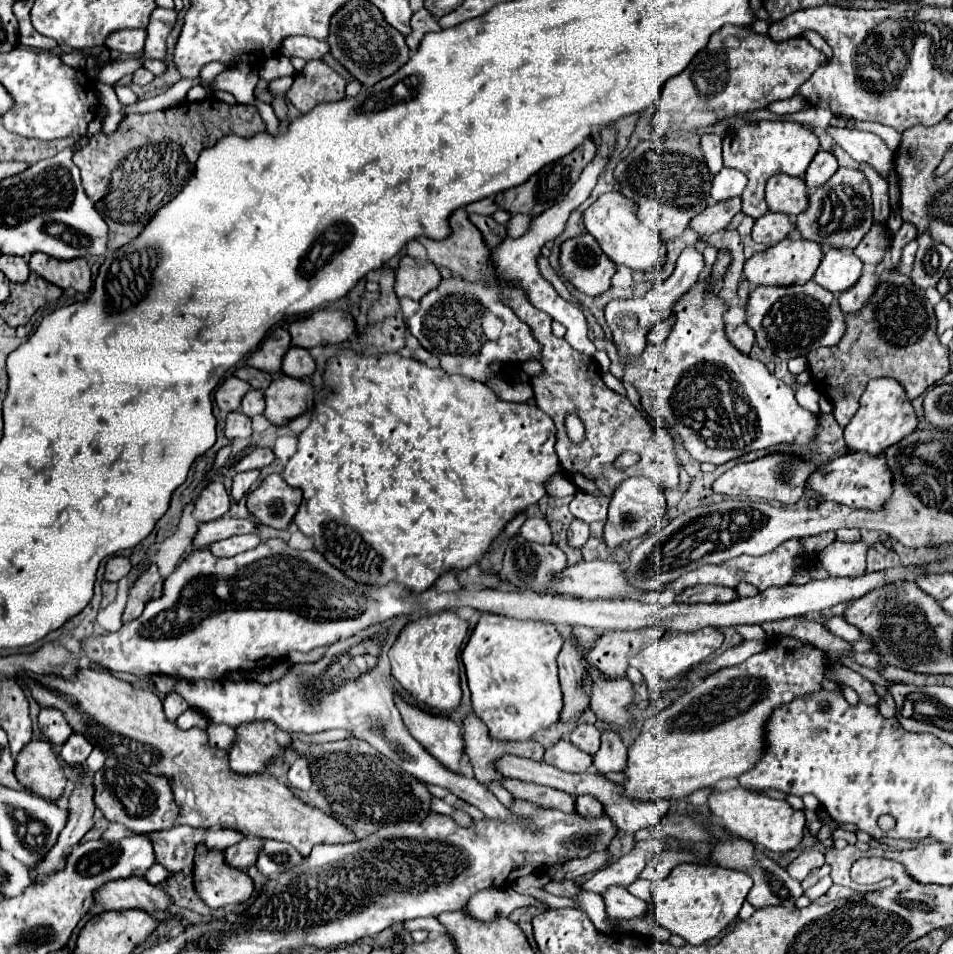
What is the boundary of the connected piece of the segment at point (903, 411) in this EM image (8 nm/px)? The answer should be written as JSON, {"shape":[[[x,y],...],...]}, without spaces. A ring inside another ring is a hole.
{"shape":[[[877,378],[871,380],[859,400],[859,410],[851,418],[851,422],[845,426],[845,442],[849,450],[863,450],[871,456],[881,456],[885,448],[891,444],[897,444],[903,440],[903,436],[909,436],[917,428],[917,418],[913,412],[913,406],[909,398],[905,396],[903,386],[893,378]],[[907,400],[907,408],[905,408]]]}

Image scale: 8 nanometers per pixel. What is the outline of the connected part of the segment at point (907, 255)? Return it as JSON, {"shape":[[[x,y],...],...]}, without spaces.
{"shape":[[[917,240],[909,242],[907,246],[903,246],[903,252],[901,252],[901,268],[903,268],[905,274],[911,272],[911,264],[913,264],[915,252],[917,252]]]}

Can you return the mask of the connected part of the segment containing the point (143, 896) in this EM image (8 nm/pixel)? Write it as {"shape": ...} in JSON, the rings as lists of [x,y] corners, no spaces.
{"shape":[[[123,878],[105,884],[95,892],[95,908],[93,912],[105,912],[113,908],[137,908],[153,916],[157,924],[171,922],[175,918],[183,920],[183,916],[171,912],[173,900],[159,886],[149,884],[145,878]]]}

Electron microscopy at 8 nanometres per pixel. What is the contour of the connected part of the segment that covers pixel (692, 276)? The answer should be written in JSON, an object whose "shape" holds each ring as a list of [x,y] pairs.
{"shape":[[[687,246],[675,266],[675,272],[657,288],[653,286],[643,298],[627,298],[627,300],[611,300],[605,306],[605,320],[613,332],[613,342],[617,346],[617,352],[623,360],[623,366],[627,364],[627,356],[639,356],[643,348],[647,346],[647,332],[661,320],[669,318],[673,306],[695,286],[695,282],[701,278],[701,272],[705,270],[705,258],[695,246]]]}

